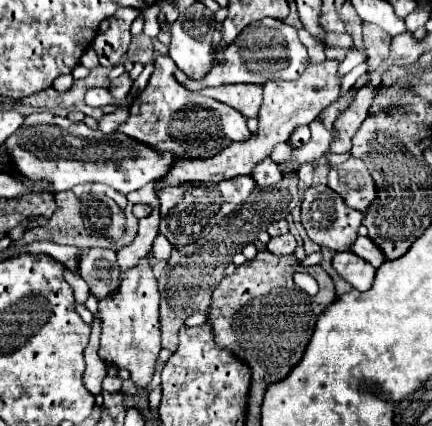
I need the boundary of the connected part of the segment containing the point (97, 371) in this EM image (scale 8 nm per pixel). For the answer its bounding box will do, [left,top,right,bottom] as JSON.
[84,312,106,396]

